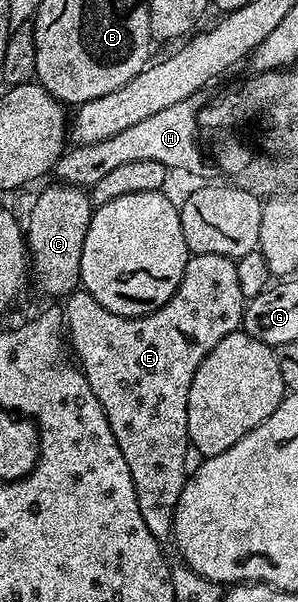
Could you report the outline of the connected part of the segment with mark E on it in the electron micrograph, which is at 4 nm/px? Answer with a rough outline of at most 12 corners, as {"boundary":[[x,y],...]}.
{"boundary":[[189,255],[146,316],[63,301],[146,526],[189,467],[190,382],[241,327],[236,260]]}

